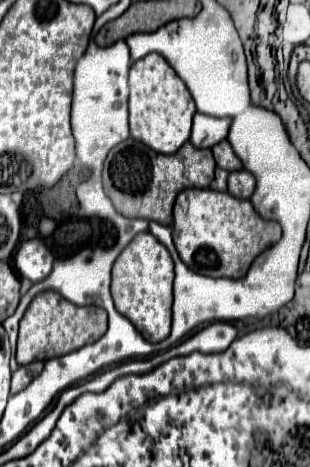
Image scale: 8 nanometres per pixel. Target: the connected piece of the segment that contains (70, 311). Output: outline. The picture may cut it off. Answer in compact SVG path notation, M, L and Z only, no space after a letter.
M46 290L30 302L28 310L24 312L20 320L16 360L18 364L30 364L34 360L48 360L48 358L64 356L86 344L100 340L104 332L106 332L106 310L104 308L76 306L64 300L60 294Z

